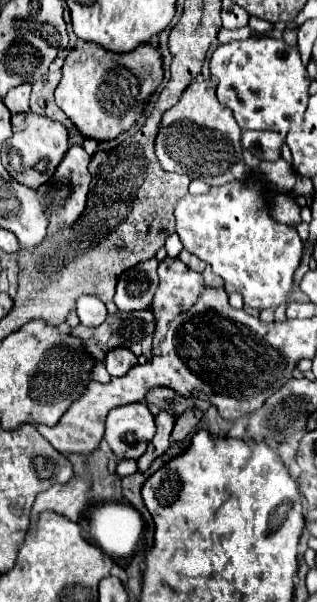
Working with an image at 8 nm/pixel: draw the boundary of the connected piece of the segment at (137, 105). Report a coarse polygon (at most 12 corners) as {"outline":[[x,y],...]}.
{"outline":[[82,42],[54,98],[84,138],[142,116],[162,78],[152,44]]}

